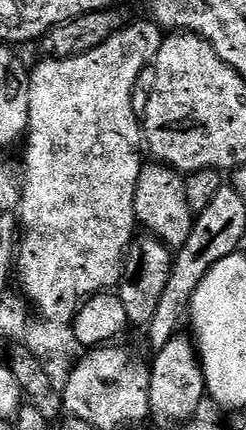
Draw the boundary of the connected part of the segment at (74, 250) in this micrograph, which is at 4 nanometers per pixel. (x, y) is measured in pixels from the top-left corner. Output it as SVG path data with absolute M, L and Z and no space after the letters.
M145 19L139 25L130 25L127 29L122 29L119 33L111 32L107 36L106 40L102 41L97 45L92 51L88 51L84 55L76 55L75 57L69 57L63 61L55 61L53 59L42 59L42 62L34 69L34 74L31 75L30 80L28 80L28 86L30 88L30 94L28 95L29 106L30 106L30 123L29 130L24 137L24 144L26 143L26 173L24 169L24 180L21 182L22 186L22 204L20 206L20 225L24 232L20 237L20 244L16 250L16 277L22 280L22 287L20 287L21 292L27 302L36 310L37 316L41 319L53 319L57 322L65 322L67 319L74 320L77 315L78 310L81 308L83 302L89 300L90 297L94 297L99 293L104 293L113 290L117 286L118 282L122 280L122 266L126 260L126 250L129 249L131 241L135 240L136 232L136 222L134 219L134 196L136 195L136 183L140 179L140 171L144 167L144 161L142 161L142 153L144 157L144 125L140 120L140 113L134 110L134 88L138 85L138 76L142 72L147 72L148 66L153 62L154 56L160 51L164 40L163 30L159 29L157 25L154 24L153 20Z

